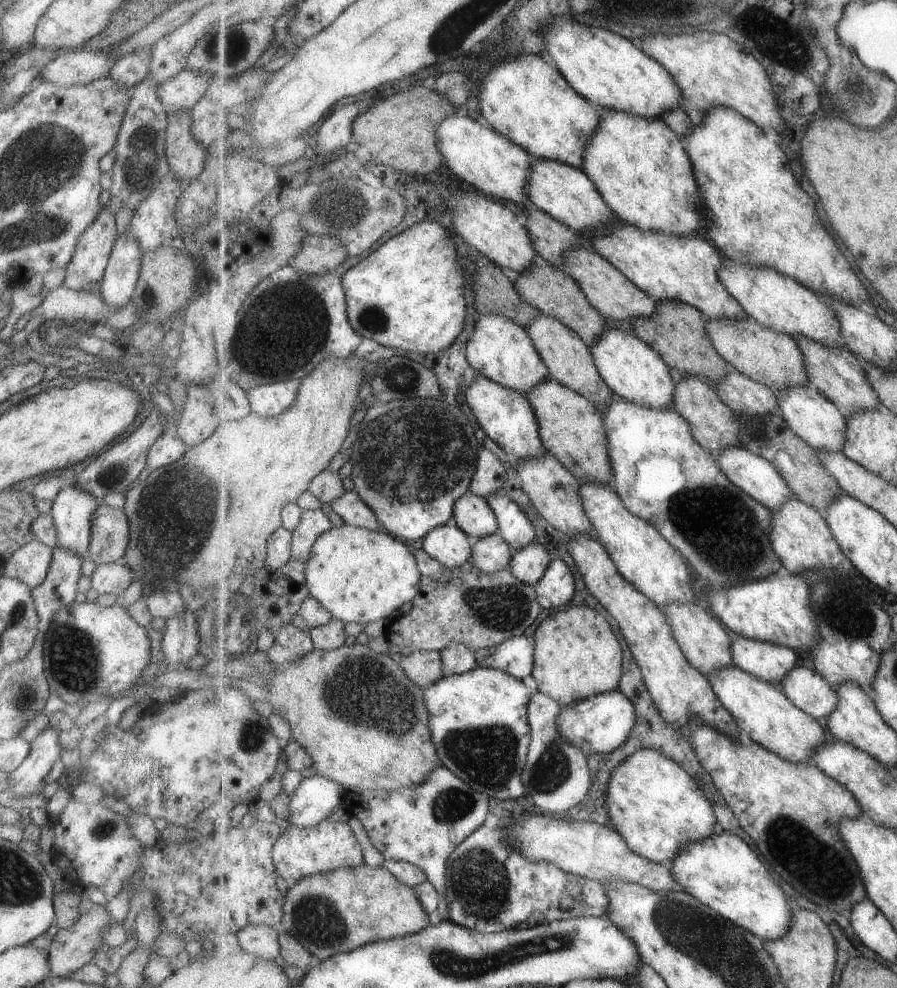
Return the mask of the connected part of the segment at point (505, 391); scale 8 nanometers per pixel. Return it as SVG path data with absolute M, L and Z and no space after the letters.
M478 373L477 380L463 389L463 394L467 396L467 404L471 406L471 416L477 418L477 424L507 452L511 459L522 461L546 452L534 406L525 393L520 393Z

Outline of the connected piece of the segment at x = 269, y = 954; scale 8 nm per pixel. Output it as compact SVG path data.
M250 924L241 929L237 935L243 950L258 956L260 959L280 961L282 951L280 933L280 928Z

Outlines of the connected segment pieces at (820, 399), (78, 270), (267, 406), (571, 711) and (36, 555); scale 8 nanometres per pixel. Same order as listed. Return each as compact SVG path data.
M813 383L801 385L778 394L780 412L787 424L818 451L843 452L847 442L847 415L837 408Z
M107 204L100 208L98 215L93 222L82 232L74 246L74 253L71 260L64 266L64 281L67 288L81 291L89 290L93 283L99 282L107 264L115 237L115 215L107 207Z
M299 380L279 381L277 384L265 383L263 386L252 388L248 392L248 397L257 414L271 418L293 406L299 388L301 388Z
M619 690L590 696L571 703L560 712L560 730L564 737L587 754L610 753L619 748L632 734L637 722L636 706Z
M34 538L11 554L2 566L1 576L21 581L30 589L35 588L45 580L51 559L52 548Z

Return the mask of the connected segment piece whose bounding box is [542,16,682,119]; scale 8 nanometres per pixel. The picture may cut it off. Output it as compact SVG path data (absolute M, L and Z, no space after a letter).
M557 16L544 29L542 37L548 48L549 59L564 73L569 84L588 101L605 109L656 119L682 104L682 90L673 75L623 34L580 23L573 16Z

